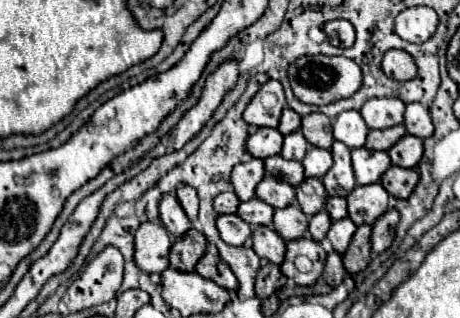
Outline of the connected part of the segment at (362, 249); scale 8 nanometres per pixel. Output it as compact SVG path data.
M368 224L358 226L358 230L354 232L354 240L350 242L350 248L346 248L342 256L344 266L350 274L362 272L370 262L370 234L372 234L372 228Z

